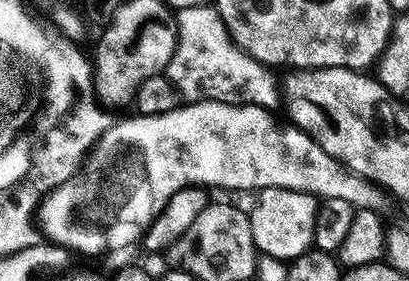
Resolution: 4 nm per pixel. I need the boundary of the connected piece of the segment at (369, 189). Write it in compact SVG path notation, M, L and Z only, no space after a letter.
M189 102L177 106L176 109L166 112L162 116L146 116L141 114L139 116L131 116L132 118L124 118L121 122L113 121L109 125L107 132L97 142L93 143L91 149L88 150L76 173L71 174L66 181L49 190L40 199L38 205L39 233L49 243L55 244L60 248L65 246L68 250L77 250L80 254L104 254L107 250L120 250L123 246L132 246L135 242L139 243L143 239L148 225L156 219L156 215L164 210L164 206L170 200L170 196L174 196L174 192L178 192L183 186L206 185L210 188L213 188L212 186L225 186L228 190L252 190L251 192L259 192L266 188L290 188L298 192L306 192L317 200L322 198L346 200L346 204L355 206L357 210L384 212L390 198L381 187L377 186L374 182L368 181L367 178L363 178L362 175L349 170L347 166L341 164L338 160L334 160L334 156L327 154L311 136L287 121L284 121L285 123L279 122L272 113L271 109L263 106L231 106L225 102Z

